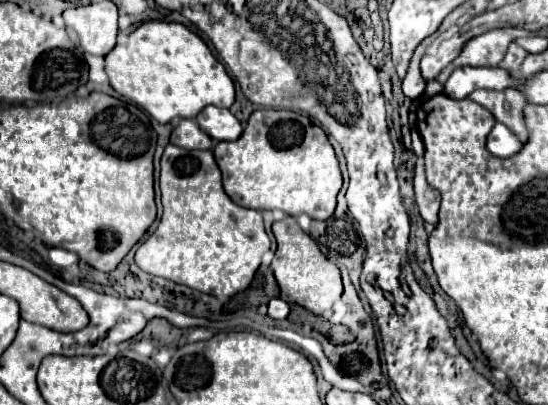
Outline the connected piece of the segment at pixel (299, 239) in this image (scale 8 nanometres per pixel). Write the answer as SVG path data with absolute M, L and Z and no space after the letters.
M285 217L273 223L273 235L277 239L277 251L271 261L273 275L279 283L279 297L309 309L315 315L331 309L333 303L343 295L339 269L319 251L315 241L297 225L295 217Z

